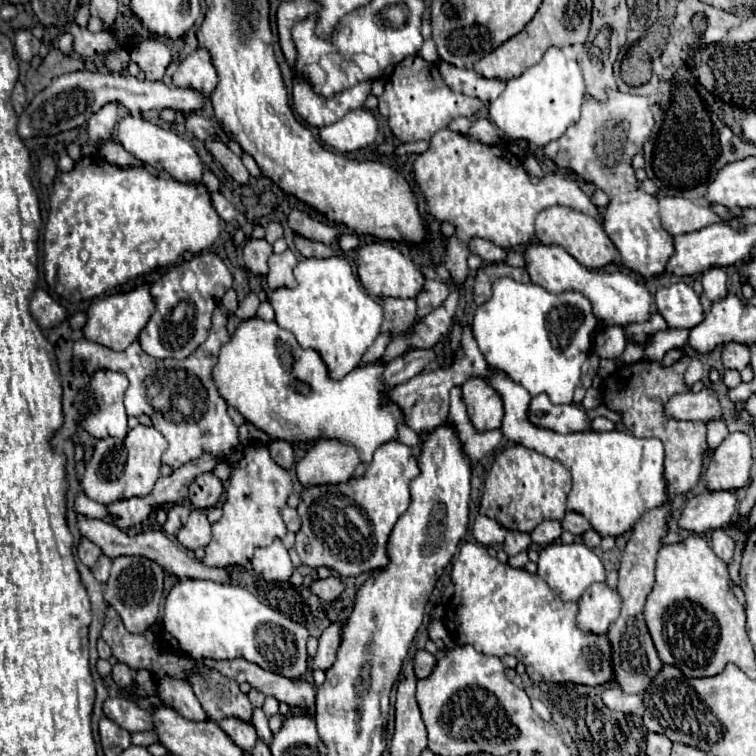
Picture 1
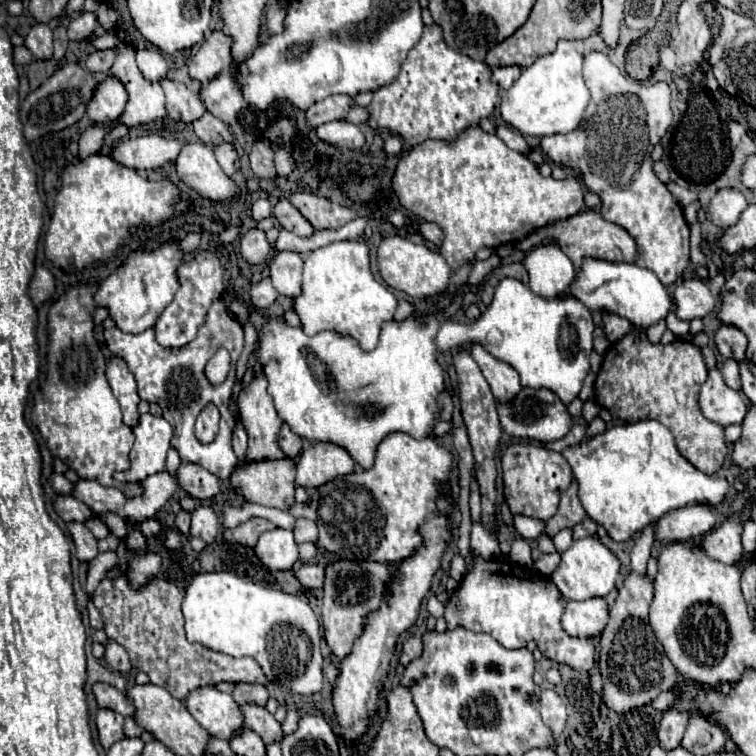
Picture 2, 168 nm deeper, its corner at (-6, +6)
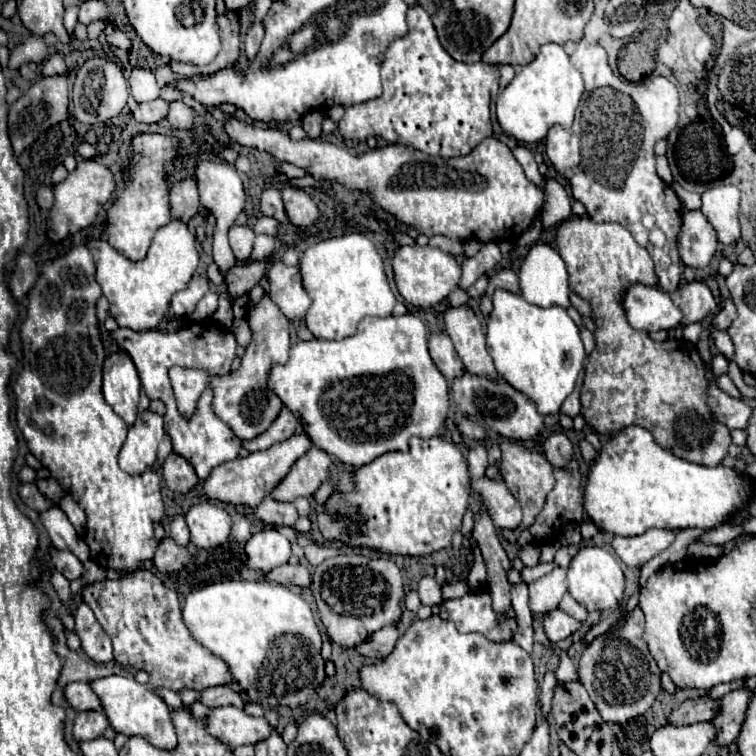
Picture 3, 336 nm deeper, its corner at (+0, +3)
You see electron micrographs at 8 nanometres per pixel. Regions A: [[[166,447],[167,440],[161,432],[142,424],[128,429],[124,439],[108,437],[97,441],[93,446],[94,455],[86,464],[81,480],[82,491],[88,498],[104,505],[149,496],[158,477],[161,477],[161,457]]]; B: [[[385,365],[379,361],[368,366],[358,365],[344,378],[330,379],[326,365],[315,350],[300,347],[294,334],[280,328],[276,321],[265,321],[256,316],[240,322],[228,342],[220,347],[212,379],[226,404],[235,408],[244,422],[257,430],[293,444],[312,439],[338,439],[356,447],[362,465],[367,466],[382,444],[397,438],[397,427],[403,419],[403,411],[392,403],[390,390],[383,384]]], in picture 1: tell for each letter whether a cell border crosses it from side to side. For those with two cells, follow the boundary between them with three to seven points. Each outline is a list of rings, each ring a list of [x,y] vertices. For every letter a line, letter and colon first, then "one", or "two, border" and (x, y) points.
A: one
B: one

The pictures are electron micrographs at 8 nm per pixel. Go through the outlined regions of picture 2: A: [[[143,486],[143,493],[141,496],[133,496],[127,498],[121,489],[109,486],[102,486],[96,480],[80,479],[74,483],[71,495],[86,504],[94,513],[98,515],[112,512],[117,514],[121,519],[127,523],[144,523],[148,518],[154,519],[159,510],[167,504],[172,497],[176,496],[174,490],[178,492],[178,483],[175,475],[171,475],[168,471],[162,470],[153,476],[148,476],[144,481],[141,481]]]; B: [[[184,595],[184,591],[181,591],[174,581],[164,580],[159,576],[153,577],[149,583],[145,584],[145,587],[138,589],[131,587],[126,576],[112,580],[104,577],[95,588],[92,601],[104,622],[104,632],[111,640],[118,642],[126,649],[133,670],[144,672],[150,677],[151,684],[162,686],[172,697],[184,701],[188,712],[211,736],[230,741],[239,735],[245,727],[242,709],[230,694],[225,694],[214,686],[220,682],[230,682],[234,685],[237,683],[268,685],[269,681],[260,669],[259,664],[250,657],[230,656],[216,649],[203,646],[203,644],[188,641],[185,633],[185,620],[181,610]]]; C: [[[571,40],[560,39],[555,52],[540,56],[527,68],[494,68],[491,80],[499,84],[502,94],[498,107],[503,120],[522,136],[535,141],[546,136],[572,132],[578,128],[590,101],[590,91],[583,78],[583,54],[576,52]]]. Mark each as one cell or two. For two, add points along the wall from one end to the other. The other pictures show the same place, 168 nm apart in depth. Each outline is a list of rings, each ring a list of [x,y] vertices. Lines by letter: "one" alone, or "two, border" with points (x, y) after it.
A: one
B: two, border (213, 687), (211, 685), (198, 687), (192, 690), (184, 700)
C: two, border (523, 68), (509, 87), (502, 90)

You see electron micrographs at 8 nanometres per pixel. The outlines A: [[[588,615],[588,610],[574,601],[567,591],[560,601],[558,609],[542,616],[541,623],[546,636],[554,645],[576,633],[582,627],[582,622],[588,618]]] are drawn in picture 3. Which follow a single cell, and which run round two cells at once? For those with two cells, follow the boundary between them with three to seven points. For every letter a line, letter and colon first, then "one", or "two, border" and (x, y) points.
A: two, border (558, 609), (561, 608), (582, 621)

